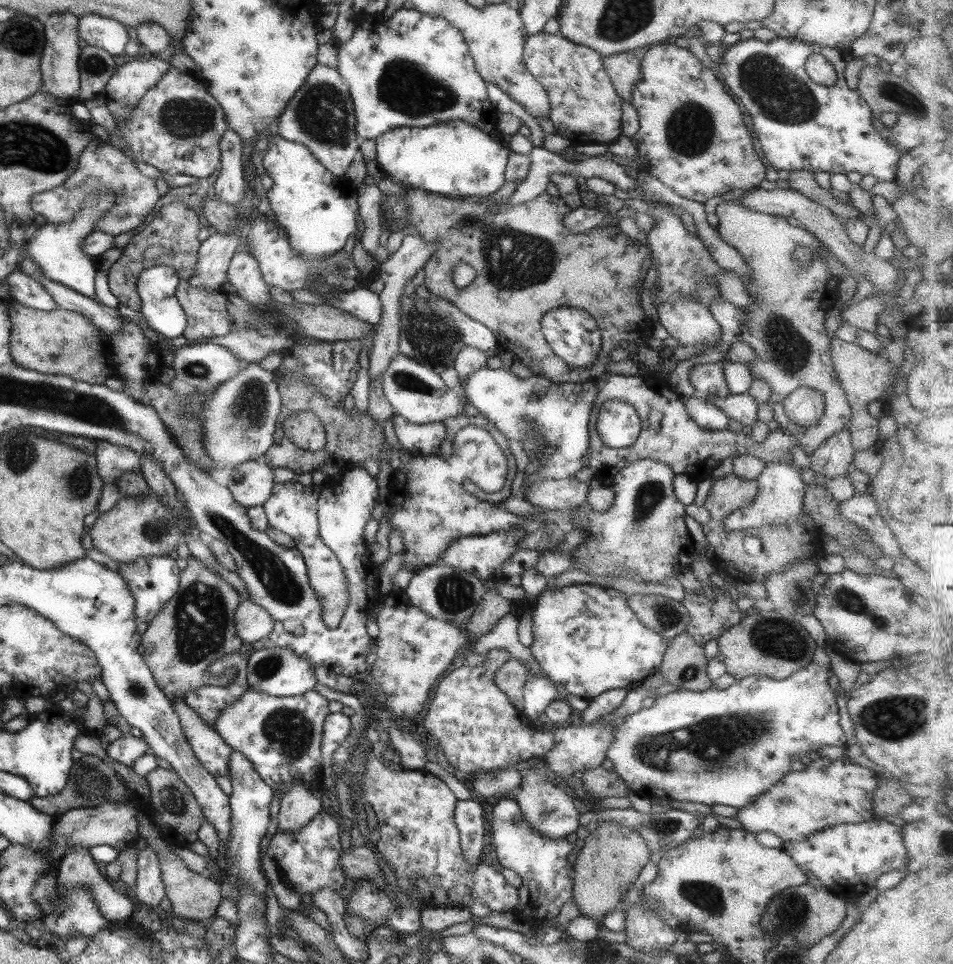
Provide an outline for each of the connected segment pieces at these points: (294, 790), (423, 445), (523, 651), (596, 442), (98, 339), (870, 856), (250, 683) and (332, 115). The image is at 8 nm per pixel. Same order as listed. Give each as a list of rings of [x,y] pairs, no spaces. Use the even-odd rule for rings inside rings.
[[[298,780],[280,798],[276,831],[292,834],[307,826],[308,822],[321,810],[320,800],[311,795],[302,781]]]
[[[392,415],[392,427],[402,450],[412,455],[437,455],[445,438],[443,423],[413,424],[402,416]]]
[[[509,612],[502,616],[489,632],[476,638],[473,644],[473,656],[485,656],[489,650],[499,648],[505,650],[510,657],[525,666],[531,661],[530,650],[518,641],[517,617]]]
[[[603,373],[593,380],[596,386],[597,392],[591,405],[591,412],[588,418],[588,443],[586,453],[584,454],[582,464],[585,468],[589,468],[593,472],[593,478],[598,479],[602,483],[608,484],[609,481],[621,470],[624,466],[629,466],[632,462],[641,459],[651,459],[657,462],[666,464],[675,475],[686,474],[688,477],[696,481],[701,481],[704,478],[711,476],[713,467],[718,463],[731,458],[731,456],[751,455],[764,463],[781,463],[786,456],[791,456],[789,450],[793,448],[793,445],[797,445],[794,435],[785,431],[784,429],[774,429],[766,434],[766,437],[761,442],[755,442],[750,435],[742,433],[735,433],[733,431],[725,430],[703,430],[699,428],[687,414],[684,407],[684,400],[674,392],[665,392],[659,388],[658,384],[661,380],[641,378],[636,376],[621,376],[620,374],[610,375],[609,373]],[[606,400],[620,400],[633,406],[640,418],[640,433],[635,439],[635,442],[631,446],[626,446],[615,450],[605,446],[598,437],[595,423],[596,414],[598,408]]]
[[[7,299],[5,302],[12,324],[8,342],[11,344],[12,361],[17,366],[41,374],[65,375],[91,385],[103,385],[108,378],[115,376],[114,364],[109,359],[110,340],[89,323],[89,318],[59,308],[44,311],[23,306],[15,300]]]
[[[873,818],[857,824],[836,824],[814,832],[801,842],[783,841],[785,851],[805,873],[813,874],[834,894],[852,899],[873,887],[875,880],[896,868],[907,868],[902,827]]]
[[[270,645],[270,647],[263,646],[260,650],[248,656],[245,682],[248,688],[262,692],[267,696],[293,697],[313,690],[316,678],[313,676],[311,663],[293,654],[291,648],[281,648],[279,646]]]
[[[316,64],[309,72],[305,83],[293,94],[293,97],[287,102],[281,116],[277,118],[274,131],[289,142],[297,142],[307,148],[319,163],[333,176],[343,177],[347,166],[351,164],[355,152],[357,152],[357,133],[355,132],[354,107],[345,85],[344,80],[334,69]]]

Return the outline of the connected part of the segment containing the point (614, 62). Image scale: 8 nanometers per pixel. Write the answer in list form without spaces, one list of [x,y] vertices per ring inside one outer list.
[[[628,53],[603,57],[601,64],[613,90],[623,103],[631,103],[631,91],[639,81],[639,60]]]

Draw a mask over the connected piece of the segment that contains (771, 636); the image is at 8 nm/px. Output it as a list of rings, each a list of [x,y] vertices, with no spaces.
[[[759,611],[743,613],[737,624],[731,625],[716,638],[718,656],[725,672],[735,679],[765,675],[773,679],[786,679],[795,670],[811,664],[815,642],[799,622],[783,614]]]

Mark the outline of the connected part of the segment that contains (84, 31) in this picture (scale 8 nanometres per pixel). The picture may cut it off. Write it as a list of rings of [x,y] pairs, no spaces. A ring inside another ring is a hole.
[[[91,13],[78,17],[77,36],[87,45],[101,48],[114,58],[124,54],[123,49],[129,40],[125,26],[112,18]]]

